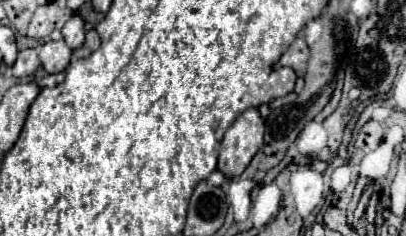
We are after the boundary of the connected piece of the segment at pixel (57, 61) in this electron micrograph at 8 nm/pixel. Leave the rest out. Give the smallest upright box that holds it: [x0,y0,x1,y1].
[39,41,71,73]

